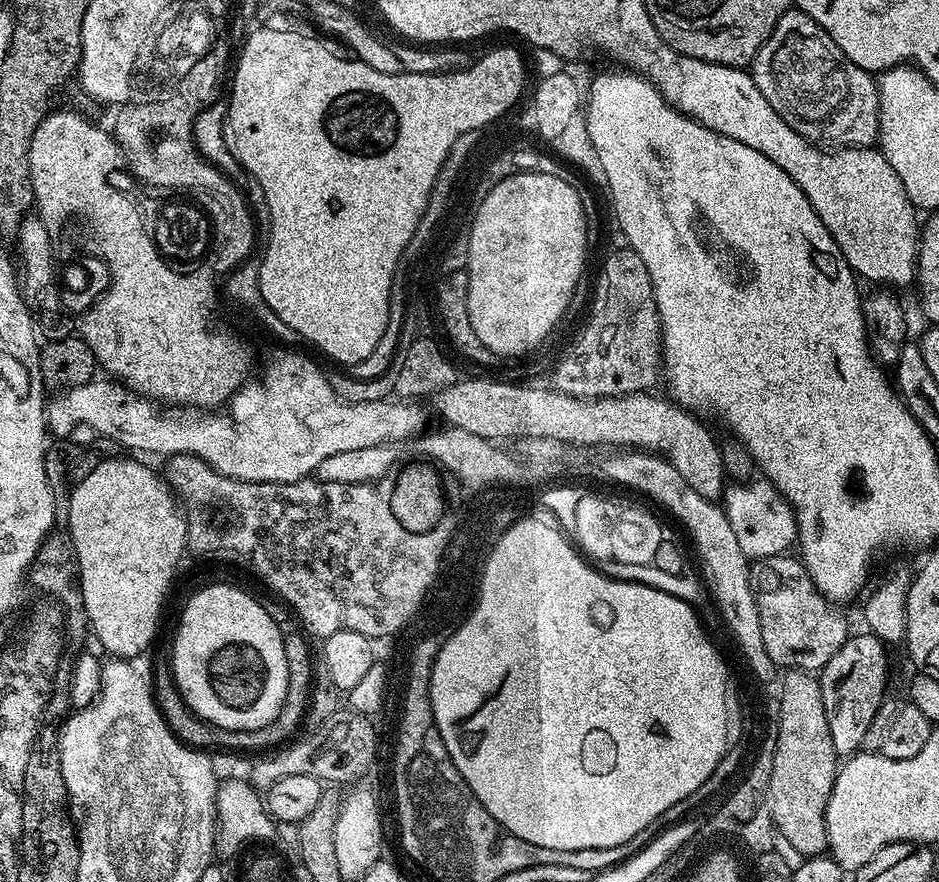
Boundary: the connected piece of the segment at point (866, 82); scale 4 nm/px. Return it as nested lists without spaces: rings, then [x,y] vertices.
[[[789,10],[774,26],[766,42],[752,60],[750,71],[758,90],[766,94],[766,102],[782,114],[782,118],[798,134],[802,134],[811,144],[819,144],[825,149],[867,148],[877,143],[880,130],[880,90],[873,73],[859,68],[826,34],[824,28],[815,24],[805,12]]]

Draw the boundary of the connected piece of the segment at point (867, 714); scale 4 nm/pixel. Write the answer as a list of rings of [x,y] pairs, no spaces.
[[[861,631],[861,636],[849,635],[848,641],[826,662],[826,666],[821,668],[818,679],[821,686],[822,703],[826,712],[826,726],[829,727],[831,741],[834,750],[840,758],[847,758],[860,751],[862,738],[866,738],[866,730],[870,730],[870,722],[874,722],[874,714],[879,710],[880,703],[886,698],[884,692],[888,688],[888,652],[884,641],[871,632]]]

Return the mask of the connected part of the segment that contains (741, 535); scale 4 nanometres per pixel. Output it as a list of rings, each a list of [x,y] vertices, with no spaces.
[[[753,478],[747,483],[729,483],[722,497],[722,507],[738,546],[749,561],[765,560],[768,556],[783,556],[797,543],[796,514],[788,499],[768,480]]]

